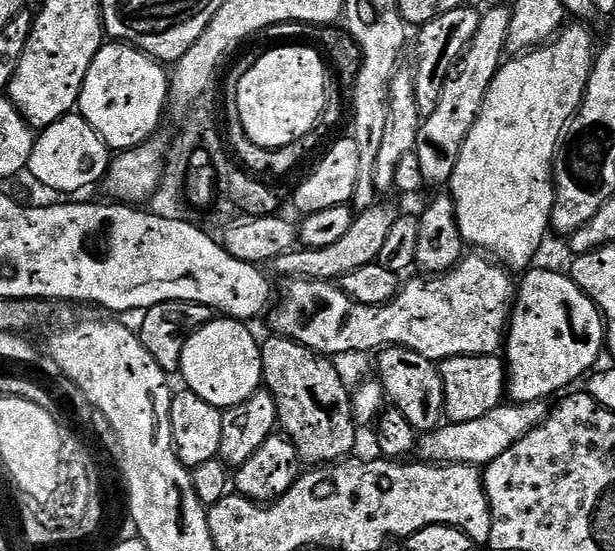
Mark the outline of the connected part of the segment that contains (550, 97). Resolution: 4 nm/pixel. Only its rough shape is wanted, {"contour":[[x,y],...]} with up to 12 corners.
{"contour":[[594,37],[499,65],[448,182],[463,242],[522,270]]}

